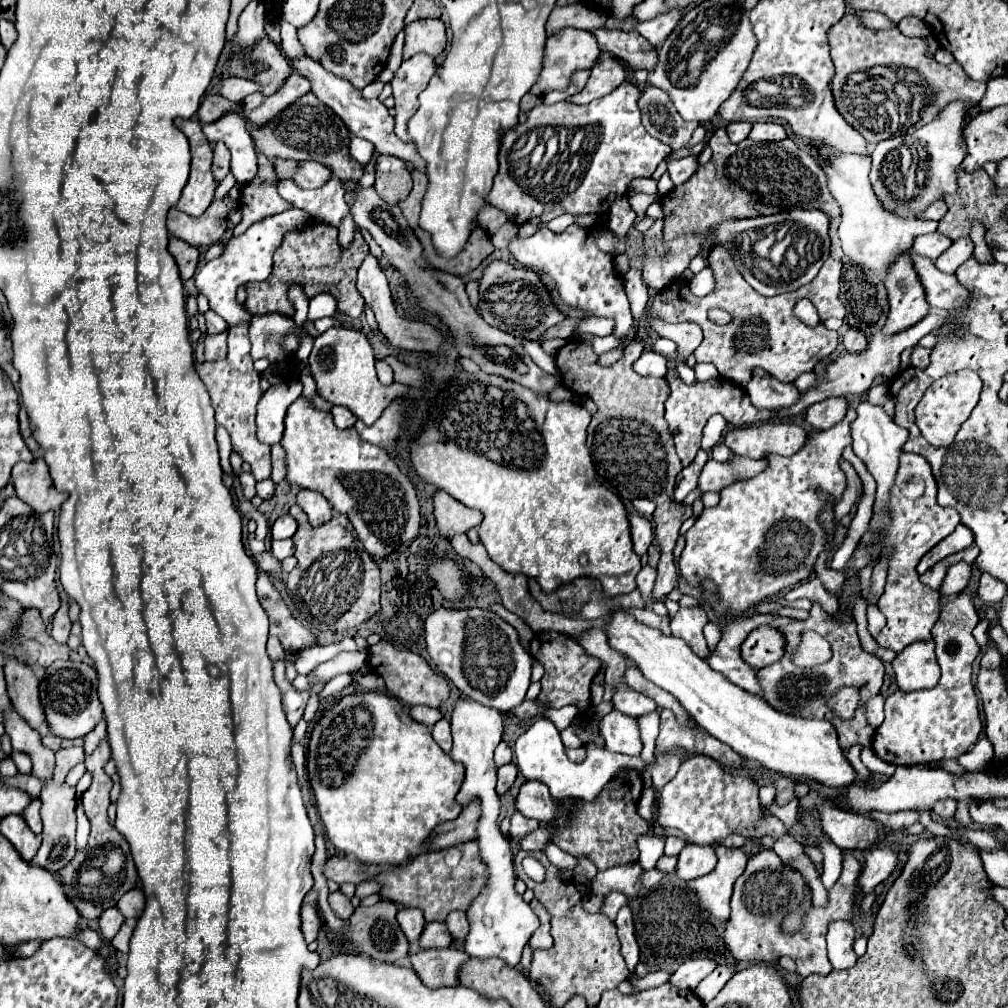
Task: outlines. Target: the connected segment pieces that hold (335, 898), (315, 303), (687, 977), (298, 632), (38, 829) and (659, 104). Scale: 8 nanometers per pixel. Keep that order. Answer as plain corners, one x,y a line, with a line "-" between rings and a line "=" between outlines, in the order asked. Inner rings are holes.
332,891
330,897
328,897
328,901
330,901
330,907
332,907
338,915
342,915
344,919
348,919
348,917
352,915
352,911
354,911
350,899
344,897
340,891
=
318,293
310,299
310,313
308,313
308,319
310,321
316,321
316,319
322,319
322,317
334,317
336,313
336,303
338,299
334,299
332,293
=
702,957
702,959
686,959
676,973
672,973
670,983
676,985
678,989
696,989
698,983
710,975
716,969
716,961
=
258,573
256,591
264,611
270,617
270,635
276,635
284,649
298,653
306,647
320,645
318,637
292,617
292,611
280,599
280,593
276,591
276,587
272,585
266,573
=
36,799
32,805
28,805
28,809
24,809
24,813
22,813
22,817
26,819
26,823
28,823
28,827
36,833
36,835
40,835
42,833
42,821
40,821
40,805
42,805
42,801
40,799
=
646,87
640,95
640,109
642,123
652,137
660,139
674,151
688,147
698,123
684,121
680,113
674,109
668,93
664,93
658,87

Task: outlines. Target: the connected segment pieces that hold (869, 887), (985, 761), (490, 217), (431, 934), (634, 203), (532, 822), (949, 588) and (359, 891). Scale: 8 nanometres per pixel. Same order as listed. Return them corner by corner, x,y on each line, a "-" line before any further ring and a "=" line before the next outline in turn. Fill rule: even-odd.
874,847
874,849
868,849
864,857
866,857
866,867
858,881
858,889
862,895
872,893
874,887
880,885
884,879
888,879
888,875
896,867
896,853
892,849
=
984,737
984,739
980,739
968,753
964,753
964,755
958,759
958,763
960,763
962,767
970,769
970,771
978,771
980,767
990,765
992,759
994,759
994,747
992,747
992,743
=
486,205
480,215
478,215
478,225
482,225
482,229
492,237
508,219
504,217
504,213
500,213
496,207
=
426,923
420,937
420,949
448,947
450,943
452,943
452,935
448,933
446,923
=
634,193
634,195
630,195
630,207
634,209
634,213
636,213
640,219
646,215
646,209
648,209
648,205
654,201
654,197
656,197
656,195
644,195
644,193
=
516,811
516,813
512,815
512,819
510,819
510,837
520,839
520,837
536,831
538,825
540,825
540,823
538,823
536,819
526,819
522,813
=
960,561
956,565
952,565
946,573
946,579
940,587
942,595
958,595
960,591
964,591
968,585
972,583
972,563
=
362,881
356,885
356,895
362,899
362,897
368,897
372,893
378,893
380,891
380,885
376,885
374,881

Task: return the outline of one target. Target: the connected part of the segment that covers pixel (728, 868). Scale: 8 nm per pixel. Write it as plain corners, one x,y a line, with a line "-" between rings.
724,845
716,847
716,855
718,855
718,865
714,867
714,871
710,871
700,879
690,881
688,887
696,891
700,899
700,907
710,911
714,917
718,917
724,923
728,921
728,913
730,913
728,903
732,895
732,885
746,869
748,857
740,847
732,849

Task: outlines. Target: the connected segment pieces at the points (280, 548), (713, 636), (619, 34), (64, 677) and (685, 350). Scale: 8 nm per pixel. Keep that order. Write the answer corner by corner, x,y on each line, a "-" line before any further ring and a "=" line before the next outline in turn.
282,539
282,541
272,541
272,555
280,561
284,561
286,557
294,555
294,543
292,539
=
708,623
706,627
704,627
704,637
706,637
706,641
708,641
708,649
710,649
710,653
714,653
714,649
716,649
716,643
720,641
720,629
718,629
718,625
716,623
=
600,27
592,33
596,35
600,49
626,61
632,69
646,69
648,73
654,71
652,67
658,63
658,51
652,49
642,35
636,35
636,31
626,33
612,27
=
54,661
46,667
46,677
40,683
40,699
46,709
50,731
64,739
84,737
104,719
102,705
98,701
98,673
86,663
=
654,321
652,323
654,331
660,337
672,339
678,346
678,357
686,361
693,351
700,345
703,340
703,332
701,328
692,323
692,321
684,321
684,323
676,323
676,325
664,325
662,321

